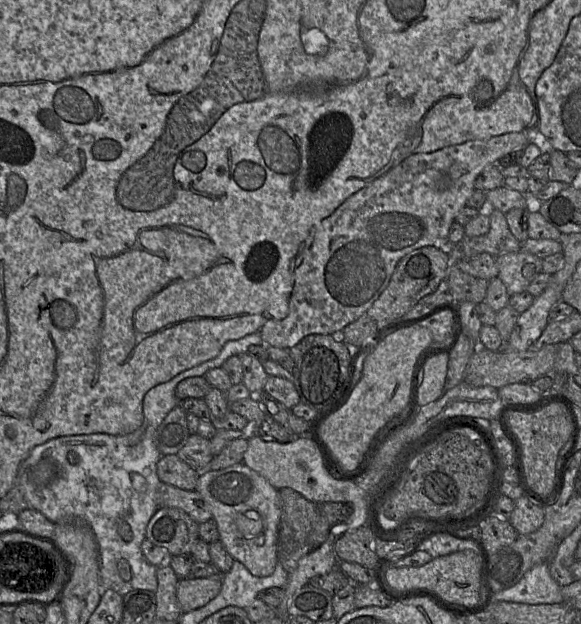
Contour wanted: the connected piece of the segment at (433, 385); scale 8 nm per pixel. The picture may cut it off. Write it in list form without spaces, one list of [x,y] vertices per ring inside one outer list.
[[[452,349],[432,356],[424,366],[423,379],[418,391],[419,407],[438,400],[444,394],[449,354]]]

